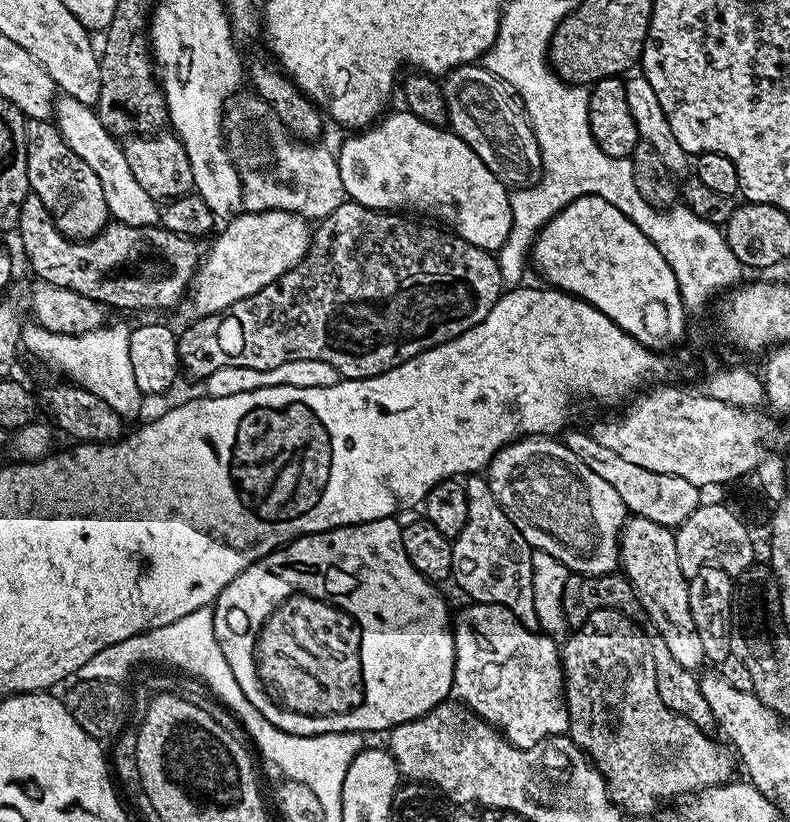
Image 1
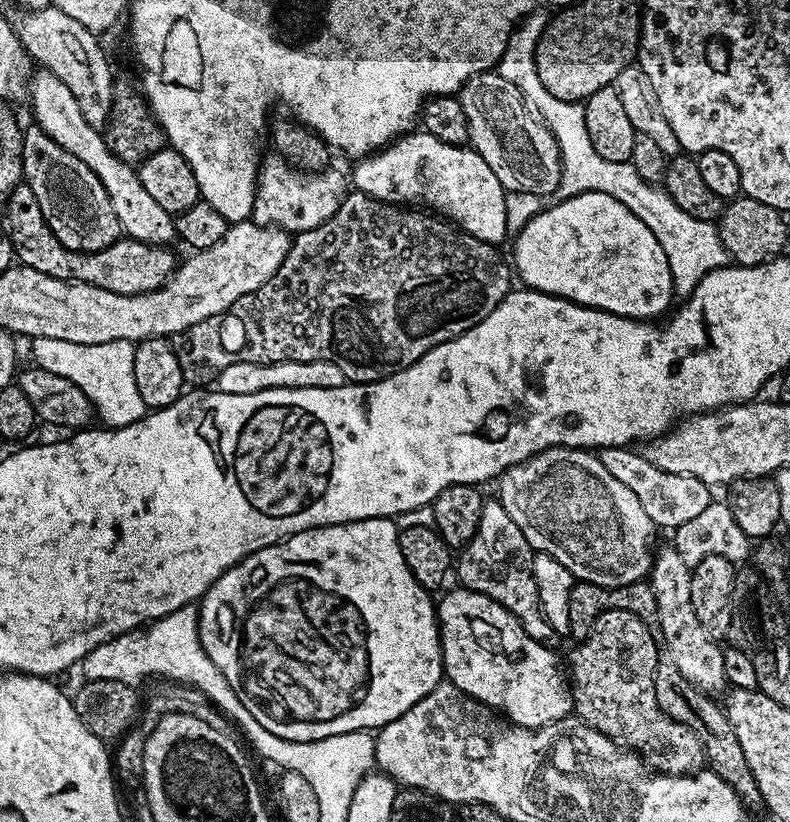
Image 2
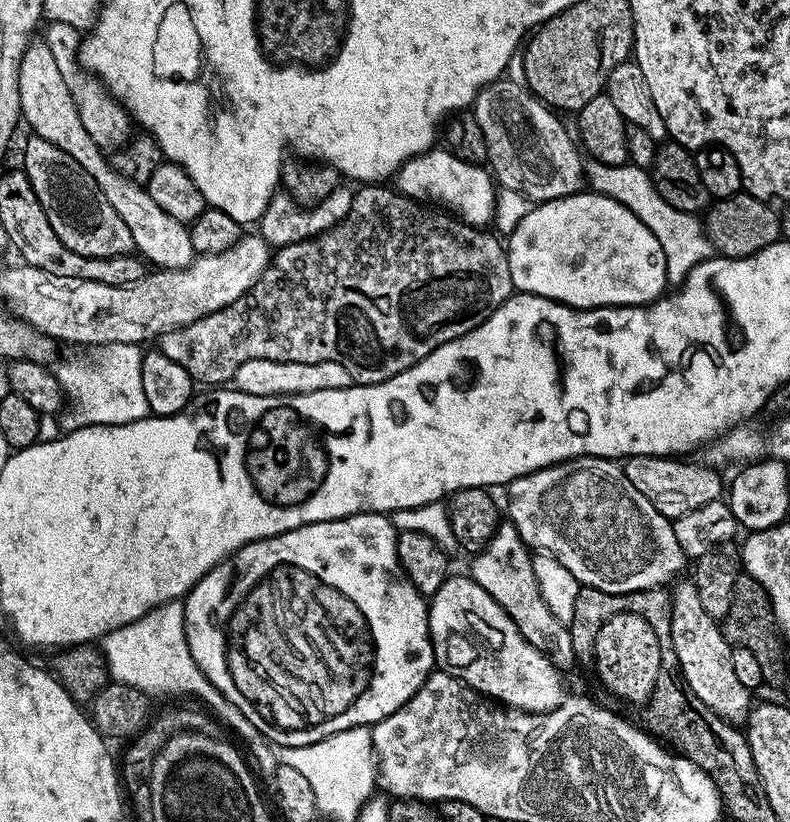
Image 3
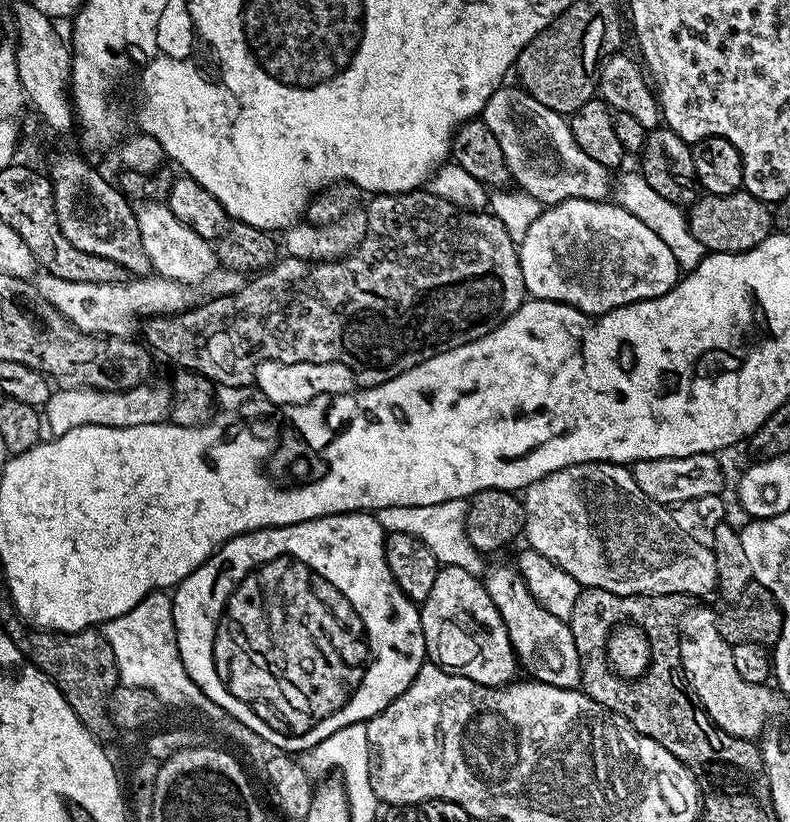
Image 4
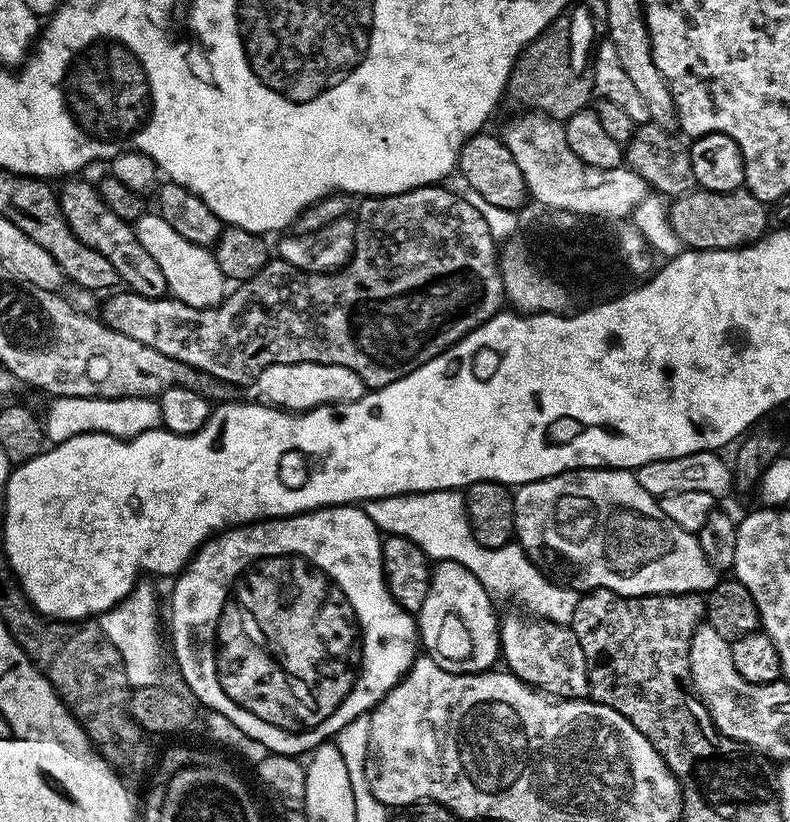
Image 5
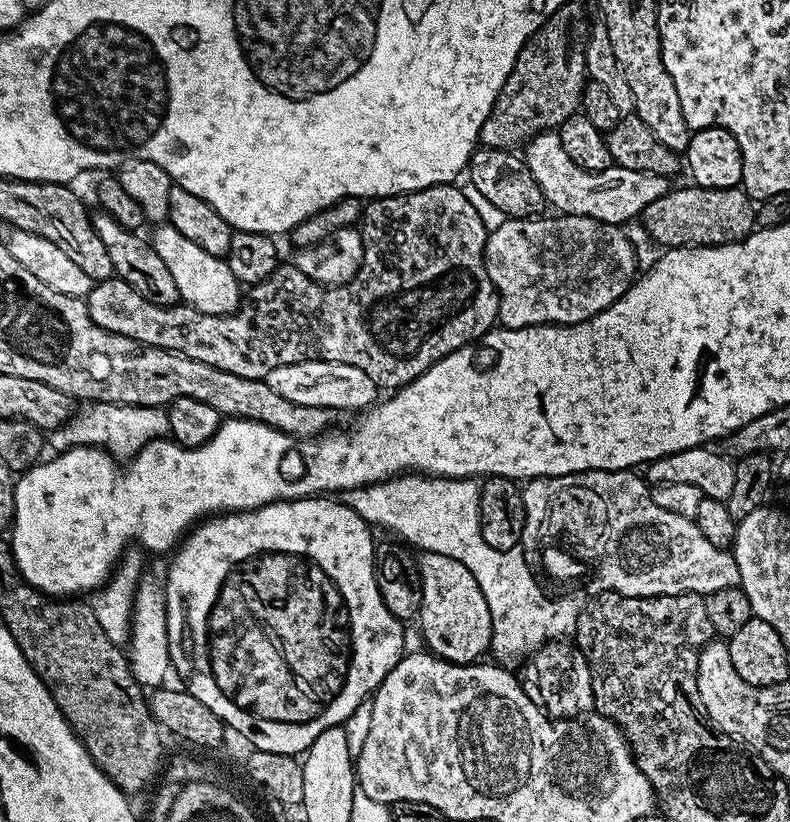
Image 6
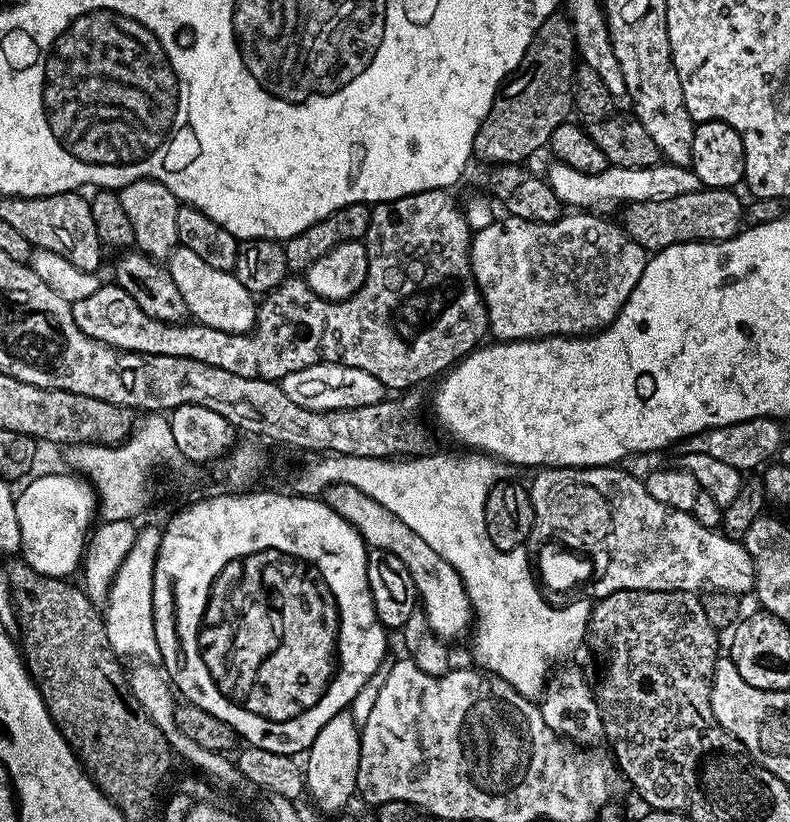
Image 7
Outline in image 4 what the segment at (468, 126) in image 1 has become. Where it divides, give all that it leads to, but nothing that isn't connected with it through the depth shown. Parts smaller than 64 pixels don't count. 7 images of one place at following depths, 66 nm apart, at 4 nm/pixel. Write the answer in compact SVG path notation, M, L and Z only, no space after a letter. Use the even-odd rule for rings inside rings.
M501 86L496 93L488 99L482 119L494 138L498 138L498 146L502 146L502 158L506 158L509 177L516 180L515 187L531 198L533 201L541 200L541 205L551 206L561 204L564 200L608 200L610 196L610 180L608 184L609 169L604 168L594 158L589 158L582 151L582 146L574 142L572 125L563 115L546 106L538 96L531 96L519 86Z

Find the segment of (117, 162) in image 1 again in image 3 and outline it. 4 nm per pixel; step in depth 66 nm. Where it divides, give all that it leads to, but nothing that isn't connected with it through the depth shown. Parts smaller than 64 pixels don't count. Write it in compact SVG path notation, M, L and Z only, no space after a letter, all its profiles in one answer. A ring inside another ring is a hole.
M44 38L33 39L24 51L18 74L18 90L21 94L23 123L28 123L32 127L31 131L46 142L54 142L58 150L66 150L66 154L70 154L70 158L74 158L74 162L78 162L78 166L82 166L82 170L86 170L90 178L98 182L98 187L106 194L106 198L110 198L110 206L118 210L118 218L122 218L122 222L130 226L136 252L149 265L156 264L152 266L160 270L187 268L198 255L192 245L191 231L182 222L170 218L170 214L166 214L166 210L162 210L162 206L158 206L158 202L150 198L147 187L140 185L139 188L135 179L113 167L102 148L90 138L90 134L82 126L75 100L66 88L62 73L58 70L54 55Z

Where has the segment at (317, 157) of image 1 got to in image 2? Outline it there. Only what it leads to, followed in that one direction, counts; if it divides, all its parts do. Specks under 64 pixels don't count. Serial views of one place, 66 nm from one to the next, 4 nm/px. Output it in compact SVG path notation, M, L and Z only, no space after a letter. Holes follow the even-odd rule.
M276 154L263 161L258 172L256 204L252 208L251 219L257 224L283 228L289 234L299 234L314 230L326 223L340 208L346 195L346 187L336 176L330 174L304 175L292 168Z

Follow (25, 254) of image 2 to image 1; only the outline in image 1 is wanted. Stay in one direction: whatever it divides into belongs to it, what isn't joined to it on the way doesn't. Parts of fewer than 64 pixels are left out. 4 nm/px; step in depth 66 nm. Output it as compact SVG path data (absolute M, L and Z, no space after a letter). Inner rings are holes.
M34 194L27 196L20 204L20 244L24 247L24 256L30 267L36 271L36 280L53 284L66 290L74 290L95 300L102 306L112 308L133 308L140 312L143 308L168 308L185 299L192 283L192 276L200 267L202 248L195 239L179 236L177 232L166 230L162 226L139 228L129 224L109 222L94 238L89 240L70 240L64 236L52 221L52 215L42 206L42 198Z

